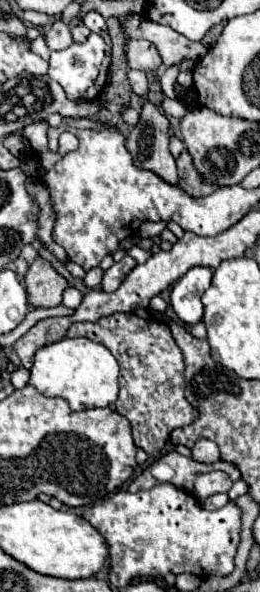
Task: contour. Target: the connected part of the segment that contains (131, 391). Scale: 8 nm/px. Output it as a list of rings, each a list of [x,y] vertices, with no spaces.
[[[113,313],[109,317],[101,317],[95,323],[73,323],[67,331],[67,337],[87,337],[111,349],[121,365],[119,397],[115,407],[131,421],[135,445],[145,449],[151,457],[159,455],[173,429],[185,427],[199,417],[199,411],[183,395],[183,353],[171,337],[167,325],[147,321],[137,313]]]

